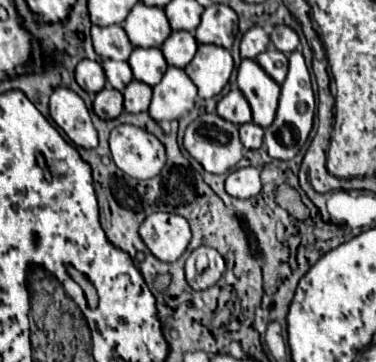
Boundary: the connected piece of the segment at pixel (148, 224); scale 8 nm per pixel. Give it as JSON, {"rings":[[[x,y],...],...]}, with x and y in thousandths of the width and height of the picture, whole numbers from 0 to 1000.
{"rings":[[[404,588],[378,616],[372,655],[426,721],[468,721],[505,671],[505,627],[479,594]]]}

